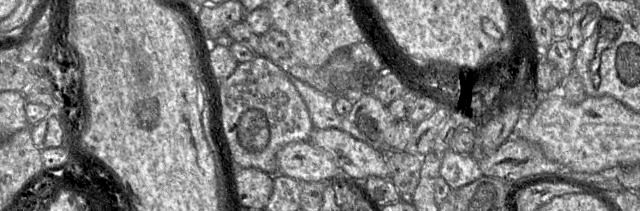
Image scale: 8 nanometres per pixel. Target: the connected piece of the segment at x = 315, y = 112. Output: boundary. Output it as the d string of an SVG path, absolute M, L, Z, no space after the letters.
M292 75L288 76L303 98L314 128L341 128L342 116L334 108L335 97L339 95L324 93Z

